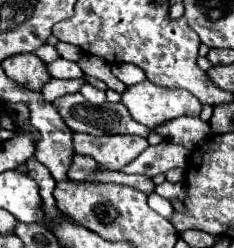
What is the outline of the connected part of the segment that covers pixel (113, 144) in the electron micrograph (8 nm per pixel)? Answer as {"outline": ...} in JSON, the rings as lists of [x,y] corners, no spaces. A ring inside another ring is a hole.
{"outline":[[[73,132],[73,148],[79,154],[87,154],[95,158],[95,162],[103,164],[109,170],[119,170],[125,164],[133,162],[145,148],[147,140],[139,136],[101,136],[93,138],[89,134]]]}

